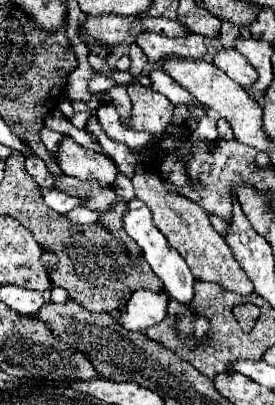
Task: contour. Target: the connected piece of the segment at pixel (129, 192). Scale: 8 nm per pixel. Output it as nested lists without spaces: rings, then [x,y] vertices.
[[[119,172],[115,179],[114,190],[118,201],[126,204],[136,198],[131,179],[127,178],[122,172]]]

